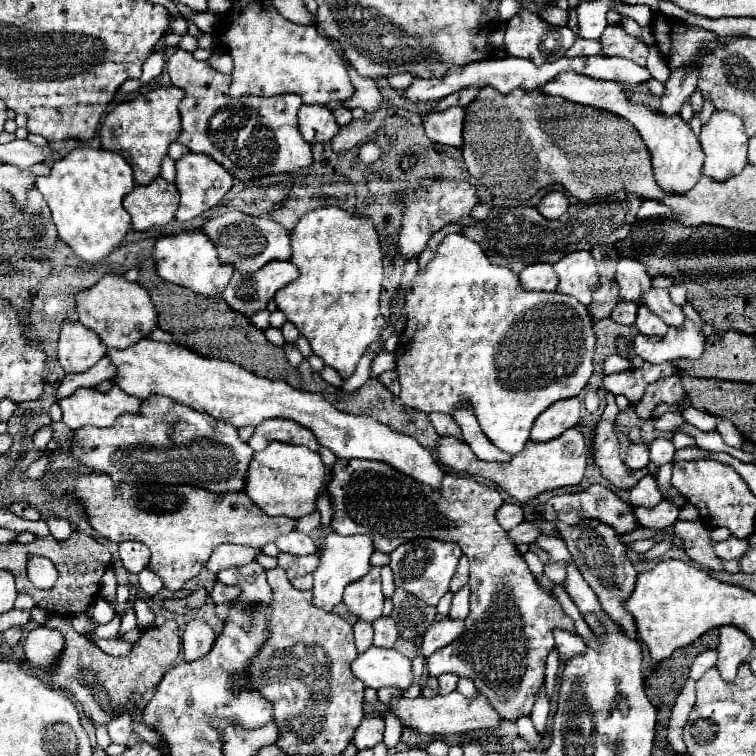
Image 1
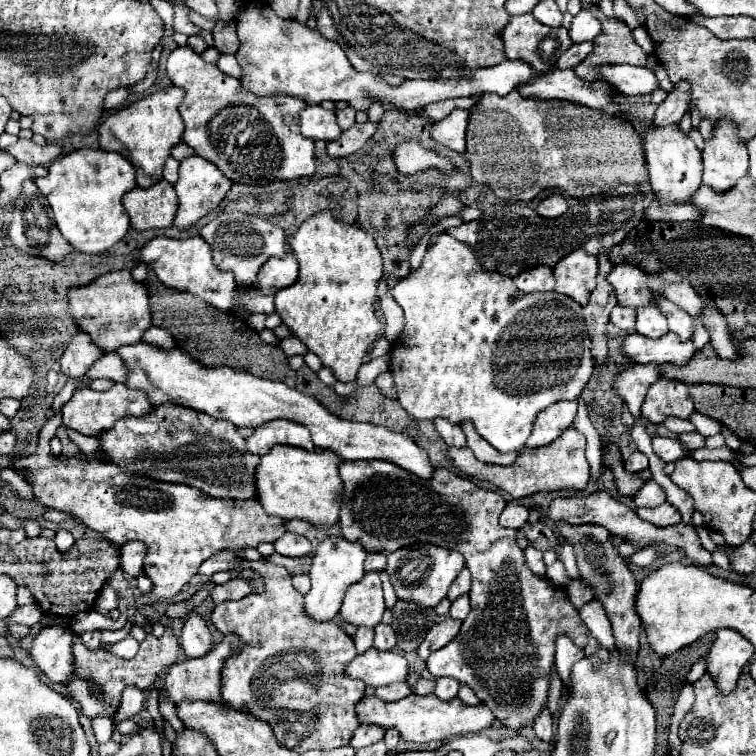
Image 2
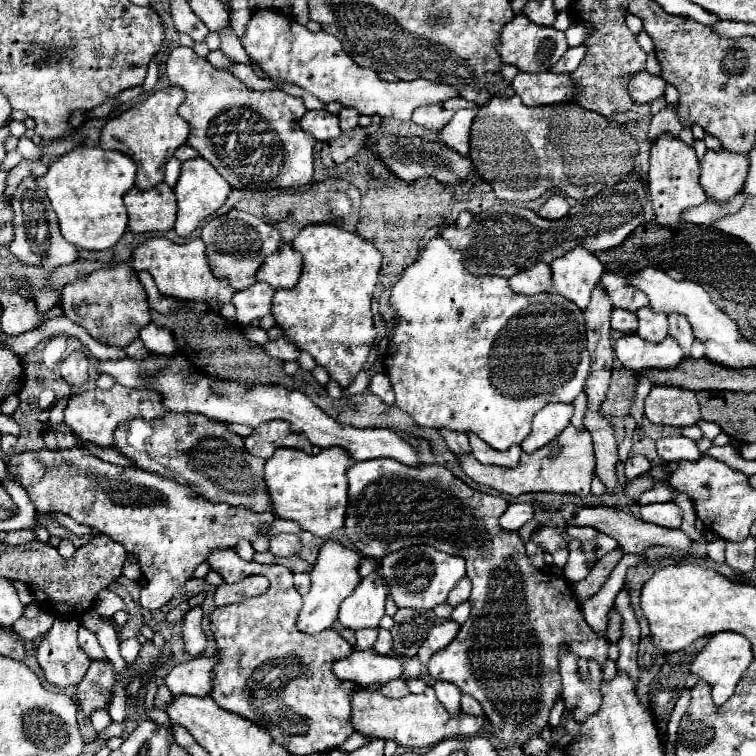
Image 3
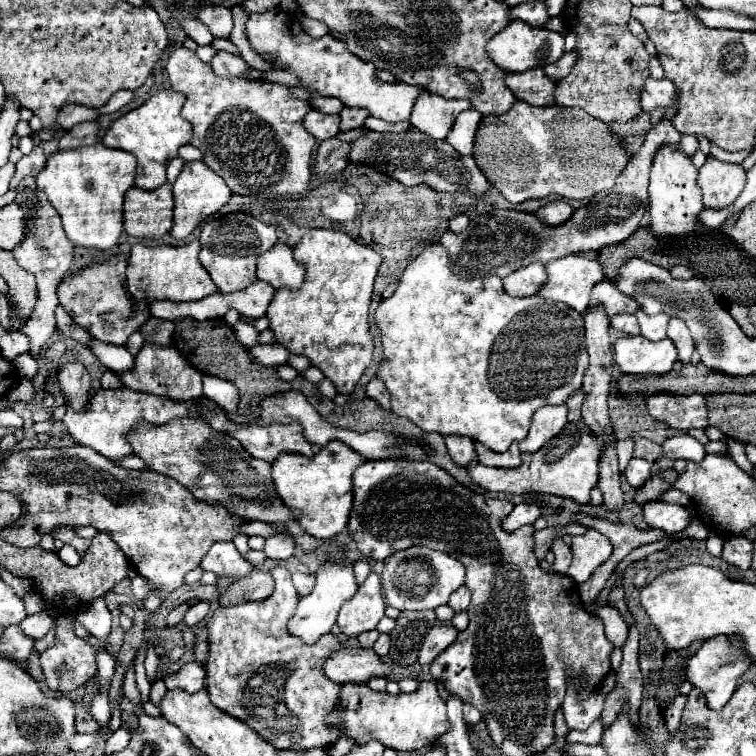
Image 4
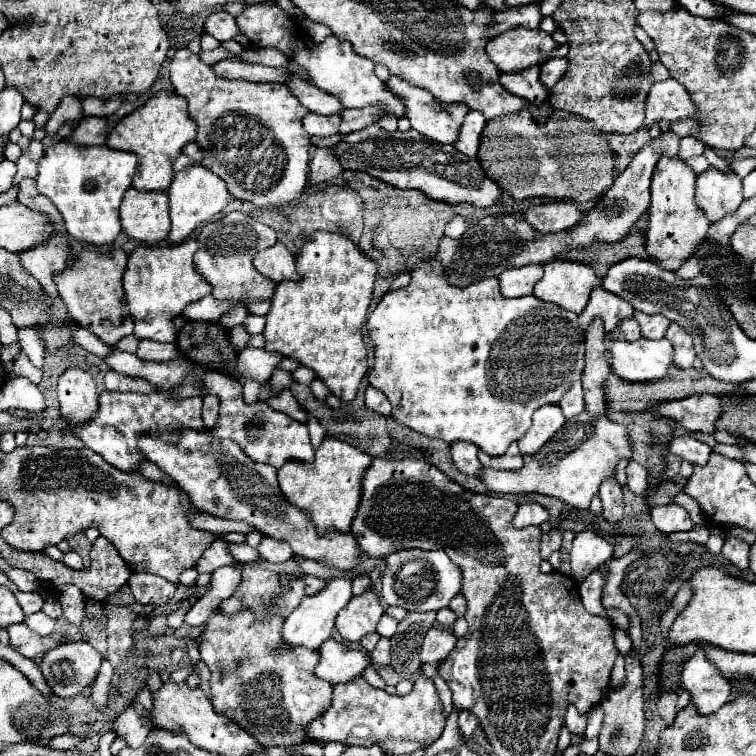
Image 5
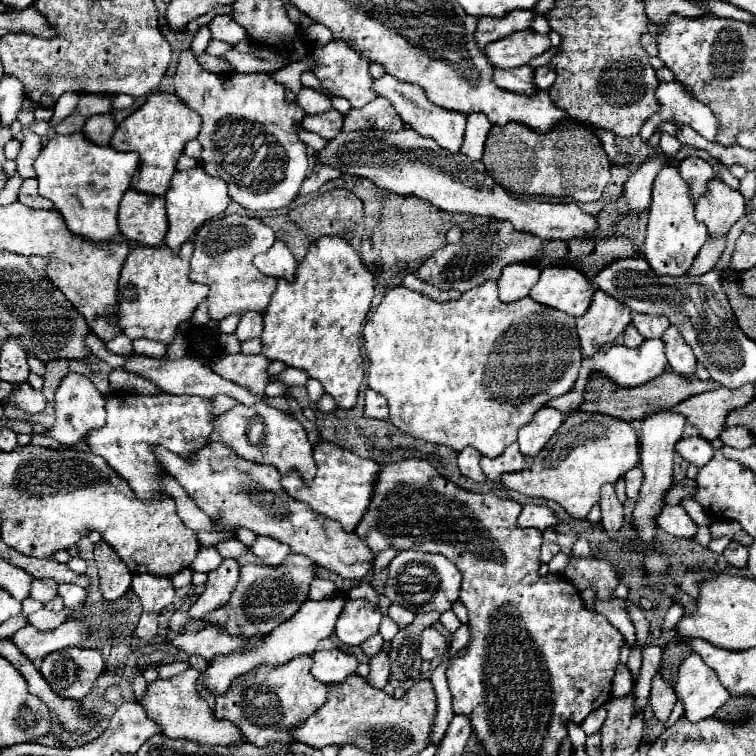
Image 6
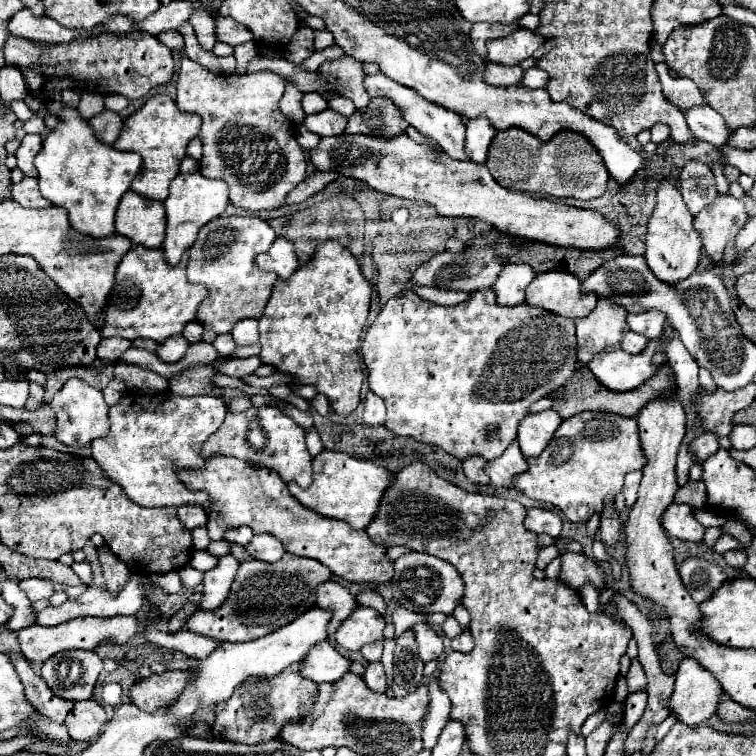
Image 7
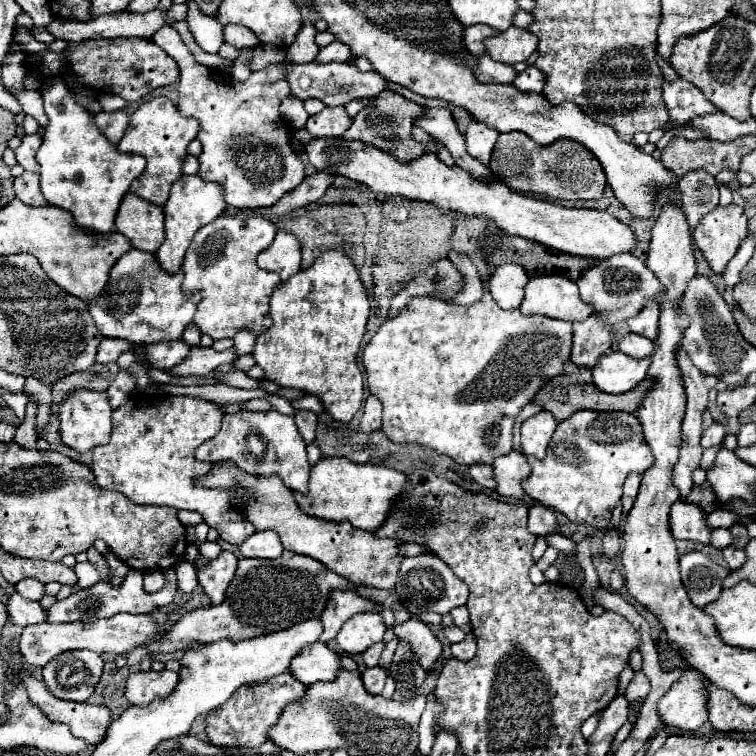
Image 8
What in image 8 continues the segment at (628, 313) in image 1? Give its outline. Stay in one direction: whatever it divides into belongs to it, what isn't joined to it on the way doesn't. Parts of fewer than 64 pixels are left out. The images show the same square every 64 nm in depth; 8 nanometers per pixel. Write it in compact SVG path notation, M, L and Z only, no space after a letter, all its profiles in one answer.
M626 334L624 338L620 338L618 348L620 348L624 354L642 360L642 358L646 358L646 356L652 356L652 352L654 352L654 342L648 340L648 338L644 338L644 336Z

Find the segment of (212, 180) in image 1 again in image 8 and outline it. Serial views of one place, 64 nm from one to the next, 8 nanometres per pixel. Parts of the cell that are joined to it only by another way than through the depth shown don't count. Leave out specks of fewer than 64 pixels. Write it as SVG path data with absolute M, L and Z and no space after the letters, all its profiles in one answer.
M182 176L170 188L170 198L164 204L164 218L166 218L166 240L162 242L160 250L154 254L160 262L164 272L180 272L184 254L192 242L192 236L198 228L210 224L226 210L226 202L222 198L222 186L214 182L204 182L200 176Z

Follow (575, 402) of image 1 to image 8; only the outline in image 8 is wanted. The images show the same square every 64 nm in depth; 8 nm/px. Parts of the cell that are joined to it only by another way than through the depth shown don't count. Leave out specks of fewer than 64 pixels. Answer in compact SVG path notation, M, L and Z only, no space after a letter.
M542 410L542 412L534 414L520 428L520 434L522 434L522 450L526 454L530 454L530 456L544 458L546 456L548 442L552 438L554 430L556 430L556 420L554 420L554 416L550 412Z

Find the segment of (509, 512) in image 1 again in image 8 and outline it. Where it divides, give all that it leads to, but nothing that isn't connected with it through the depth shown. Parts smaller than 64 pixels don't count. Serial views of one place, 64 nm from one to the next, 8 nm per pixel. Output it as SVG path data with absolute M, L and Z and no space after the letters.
M534 504L528 512L528 530L536 536L546 536L546 534L554 534L558 528L558 520L556 520L556 512L548 506L542 504Z

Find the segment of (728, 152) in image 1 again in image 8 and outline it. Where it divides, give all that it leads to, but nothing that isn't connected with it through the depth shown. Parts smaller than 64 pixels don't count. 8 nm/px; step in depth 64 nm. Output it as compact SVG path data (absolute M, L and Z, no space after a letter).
M732 204L726 208L716 206L716 210L706 214L692 230L694 244L714 274L724 274L728 262L734 258L746 236L746 224L748 218L744 208Z

